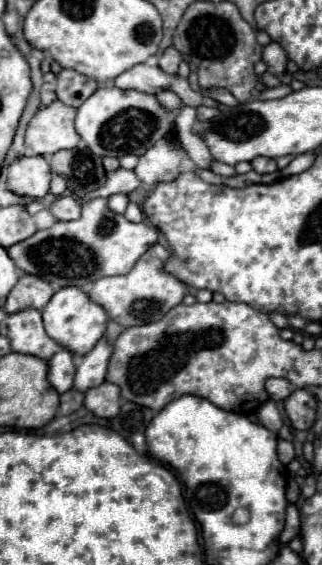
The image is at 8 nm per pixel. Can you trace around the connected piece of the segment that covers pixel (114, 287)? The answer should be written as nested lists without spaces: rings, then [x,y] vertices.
[[[155,243],[151,245],[135,263],[135,267],[125,273],[125,275],[115,275],[115,277],[103,277],[99,279],[91,289],[89,289],[89,299],[101,305],[109,319],[123,327],[133,327],[133,325],[145,325],[159,321],[169,309],[179,305],[185,297],[185,285],[175,279],[171,273],[163,271],[163,263],[167,261],[169,251],[161,245]]]

